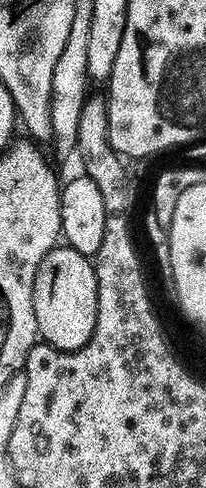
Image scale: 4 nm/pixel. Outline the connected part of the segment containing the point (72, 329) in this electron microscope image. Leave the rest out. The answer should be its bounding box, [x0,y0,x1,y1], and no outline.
[32,246,98,352]

